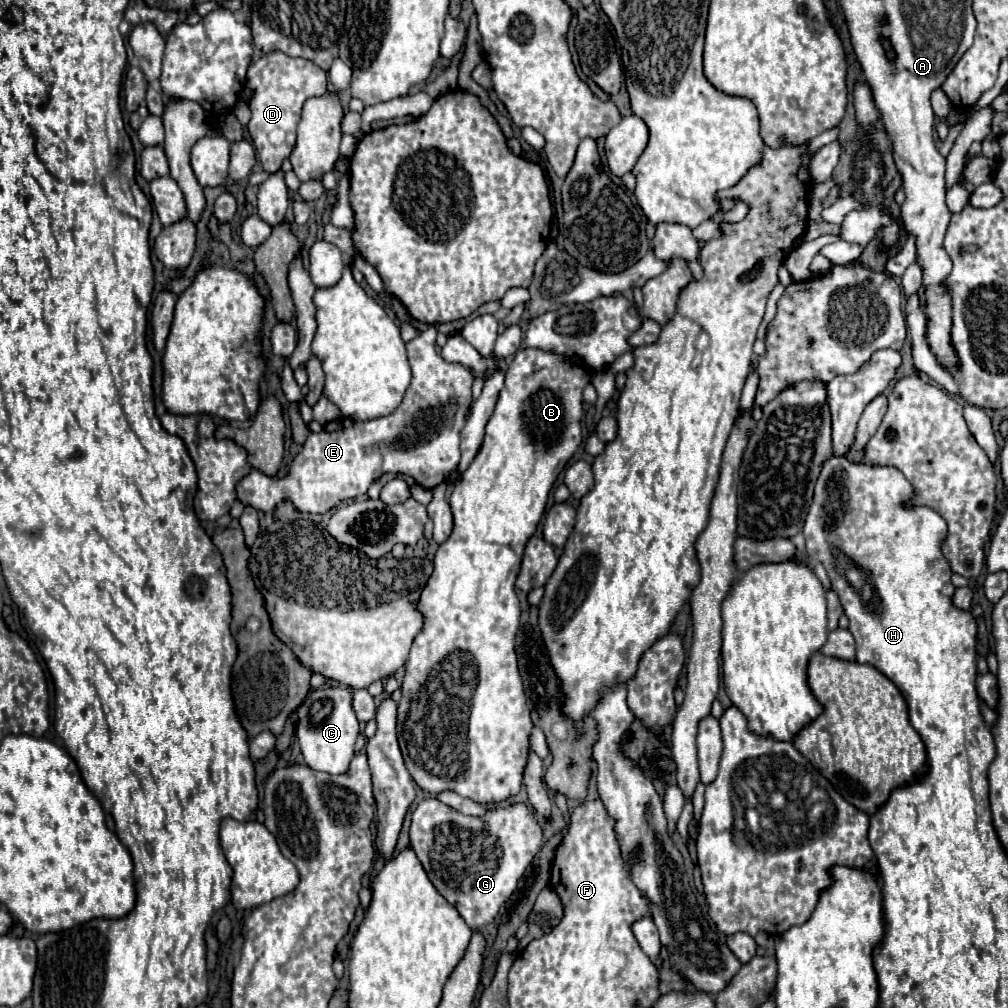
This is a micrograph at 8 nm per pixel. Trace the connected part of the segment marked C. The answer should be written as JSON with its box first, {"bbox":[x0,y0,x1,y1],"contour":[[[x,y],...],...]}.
{"bbox":[296,686,360,774],"contour":[[[344,686],[312,690],[304,704],[296,710],[298,728],[296,736],[306,764],[312,770],[322,770],[328,774],[344,774],[354,756],[354,742],[360,734],[356,714],[352,710],[352,690]]]}

